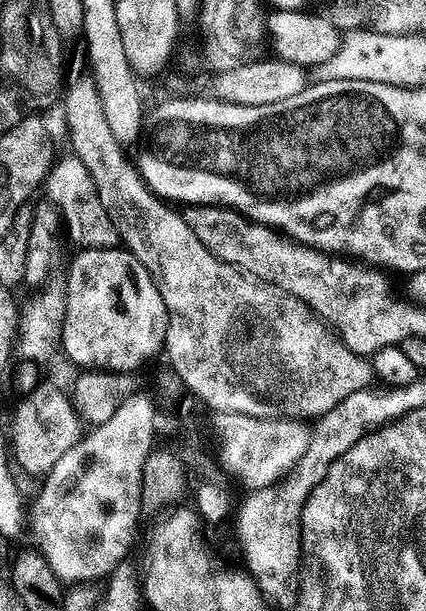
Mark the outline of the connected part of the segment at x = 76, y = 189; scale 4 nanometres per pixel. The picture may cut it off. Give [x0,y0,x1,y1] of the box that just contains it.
[43,154,120,249]

